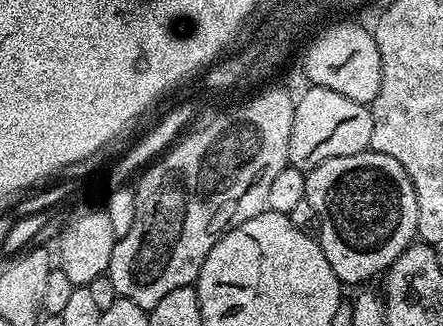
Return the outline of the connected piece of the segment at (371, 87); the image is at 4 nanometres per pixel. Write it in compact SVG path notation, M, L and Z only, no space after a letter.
M338 23L328 27L328 33L321 36L316 41L312 39L309 46L305 48L306 53L306 75L310 78L309 82L315 87L327 87L336 93L344 93L344 97L348 97L357 103L370 104L376 97L376 93L380 91L380 49L376 49L376 41L374 40L373 30L361 27L358 23Z

